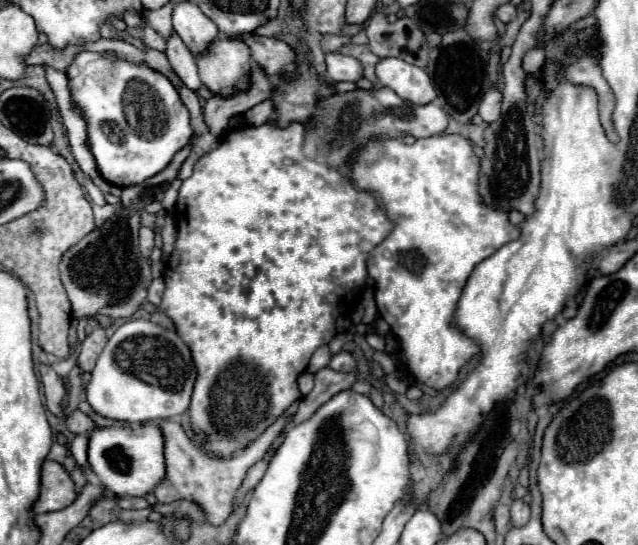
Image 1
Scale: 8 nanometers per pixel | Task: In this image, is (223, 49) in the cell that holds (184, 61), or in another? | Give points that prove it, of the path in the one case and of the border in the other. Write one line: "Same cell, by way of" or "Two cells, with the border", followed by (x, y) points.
Two cells, with the border (196, 58), (197, 67), (199, 70), (201, 81), (203, 82), (203, 86)

